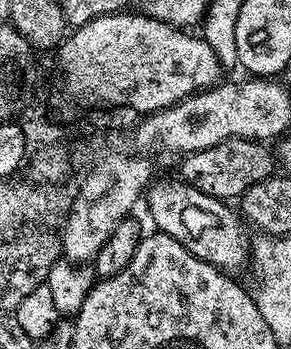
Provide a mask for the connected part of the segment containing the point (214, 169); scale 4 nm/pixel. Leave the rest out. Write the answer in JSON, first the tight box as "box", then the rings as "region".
{"box":[179,139,274,200],"region":[[[227,139],[210,149],[183,156],[179,160],[179,178],[202,193],[210,193],[210,197],[215,199],[239,200],[246,189],[250,189],[250,185],[258,185],[258,181],[273,178],[274,155],[269,148],[267,151],[264,147],[267,146],[255,139]]]}

